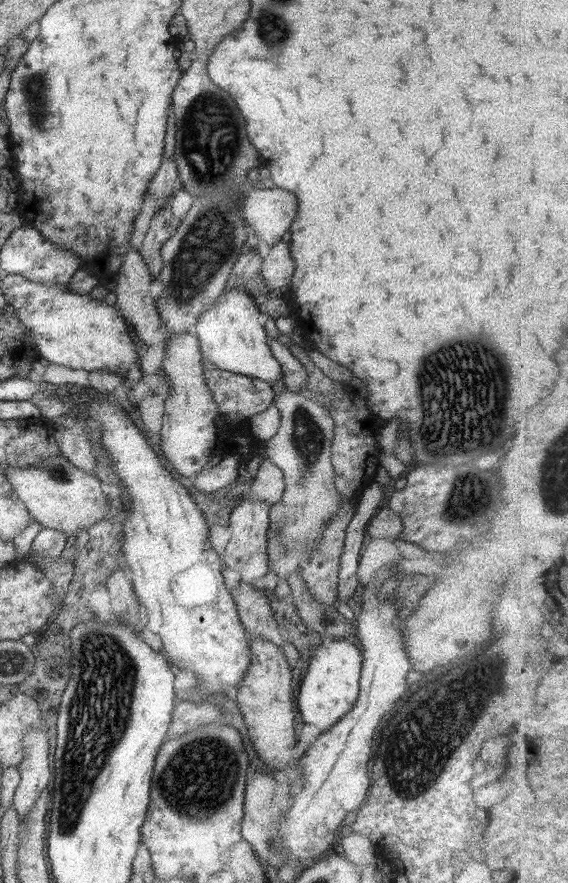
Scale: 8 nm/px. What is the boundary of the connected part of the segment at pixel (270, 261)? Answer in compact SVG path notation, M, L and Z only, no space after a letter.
M279 241L272 245L267 256L262 259L260 275L267 290L285 293L289 291L293 270L295 268L289 256L288 243Z

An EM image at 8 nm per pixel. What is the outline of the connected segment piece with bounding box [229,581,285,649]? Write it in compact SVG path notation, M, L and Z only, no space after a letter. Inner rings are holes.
M240 581L239 591L229 590L229 592L236 604L237 618L239 618L239 622L241 622L245 633L250 638L262 638L262 640L266 640L281 649L285 638L279 634L278 624L273 620L269 603L267 602L266 596L261 593L261 590L255 589L251 583Z

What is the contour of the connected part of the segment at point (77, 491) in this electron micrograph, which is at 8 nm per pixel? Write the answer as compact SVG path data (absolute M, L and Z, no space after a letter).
M62 455L42 458L27 469L5 469L5 480L11 493L25 506L30 518L42 525L43 530L60 531L65 537L77 536L83 527L105 520L113 511L104 504L101 483L94 476L75 468Z

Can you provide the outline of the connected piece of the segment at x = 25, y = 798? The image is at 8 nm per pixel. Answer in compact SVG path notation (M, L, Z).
M30 726L22 740L23 758L17 768L20 781L13 795L12 807L19 820L28 816L28 810L51 778L49 768L49 744L45 732Z

